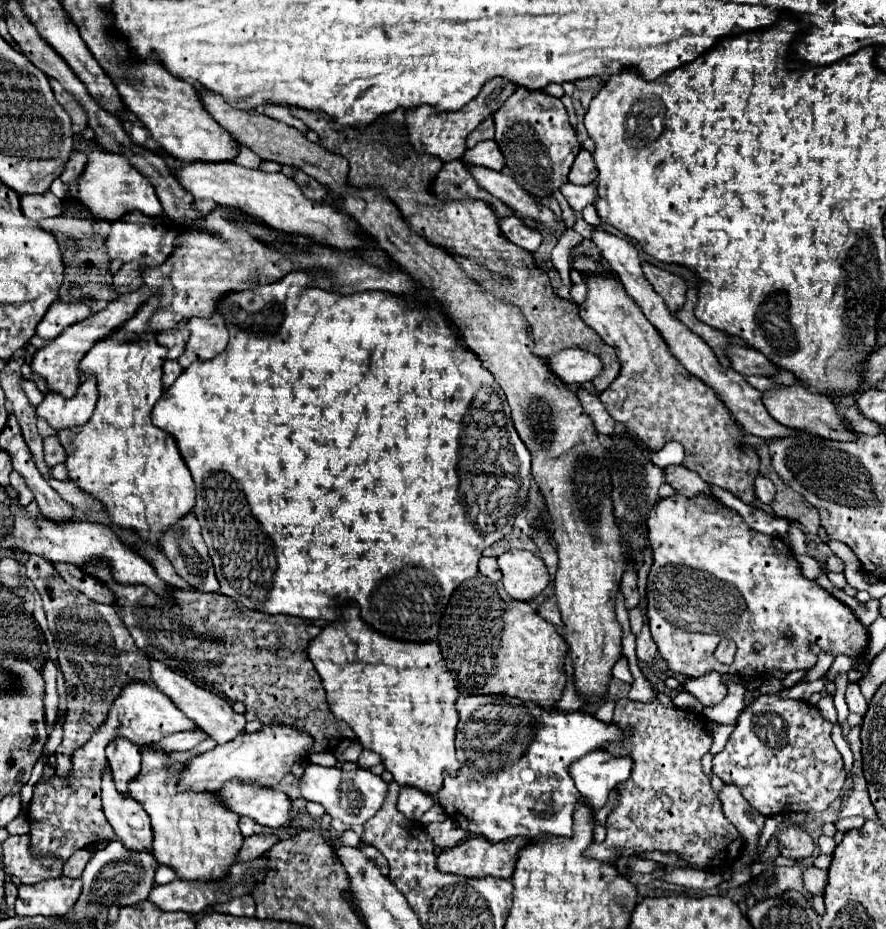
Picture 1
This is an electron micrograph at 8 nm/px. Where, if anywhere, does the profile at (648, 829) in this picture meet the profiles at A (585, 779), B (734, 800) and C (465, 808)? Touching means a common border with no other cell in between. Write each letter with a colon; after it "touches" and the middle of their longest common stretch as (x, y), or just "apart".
A: touches (621, 756)
B: touches (731, 823)
C: touches (616, 741)

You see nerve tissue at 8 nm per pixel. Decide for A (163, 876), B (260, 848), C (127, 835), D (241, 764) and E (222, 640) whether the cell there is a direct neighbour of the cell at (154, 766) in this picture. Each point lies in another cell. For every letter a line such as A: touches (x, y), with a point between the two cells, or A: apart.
A: touches (169, 867)
B: touches (238, 850)
C: touches (148, 817)
D: touches (189, 790)
E: apart

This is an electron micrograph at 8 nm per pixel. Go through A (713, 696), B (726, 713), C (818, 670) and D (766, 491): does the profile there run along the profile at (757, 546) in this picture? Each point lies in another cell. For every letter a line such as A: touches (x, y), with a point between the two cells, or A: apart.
A: touches (705, 673)
B: touches (734, 674)
C: touches (817, 655)
D: apart

